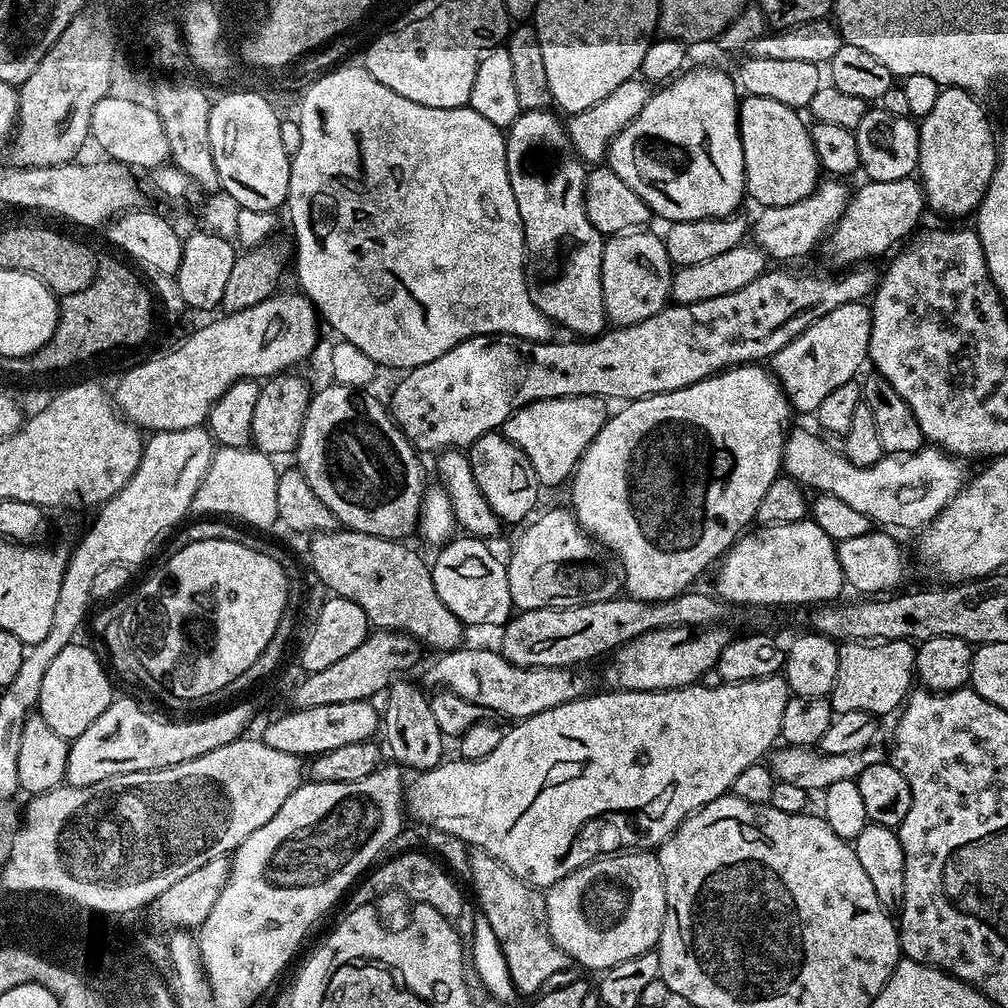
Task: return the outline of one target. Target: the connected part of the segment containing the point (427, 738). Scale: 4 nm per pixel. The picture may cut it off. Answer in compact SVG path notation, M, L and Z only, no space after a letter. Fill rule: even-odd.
M408 678L393 679L386 689L386 697L388 696L388 701L385 702L384 708L382 704L382 736L384 732L384 740L385 740L385 741L383 740L383 743L386 745L386 748L387 748L386 743L388 743L388 748L390 751L392 751L393 758L397 760L393 761L395 761L397 765L403 766L405 769L413 768L414 770L413 773L419 774L425 772L426 770L430 770L434 766L438 766L445 759L446 753L444 753L444 744L446 744L446 737L443 736L442 733L438 730L438 722L434 722L434 713L430 711L429 697L426 694L424 696L423 692L420 689L415 688L415 686L412 685L410 681L404 679Z

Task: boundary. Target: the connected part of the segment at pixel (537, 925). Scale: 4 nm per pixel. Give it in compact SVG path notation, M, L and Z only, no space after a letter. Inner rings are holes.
M481 848L469 851L467 875L472 876L472 892L480 907L479 915L484 916L494 930L494 937L505 956L513 986L521 997L535 997L545 987L543 984L547 980L554 979L559 972L570 967L567 954L552 941L548 929L545 893L522 882L522 878L514 875L501 860L486 854L486 850Z

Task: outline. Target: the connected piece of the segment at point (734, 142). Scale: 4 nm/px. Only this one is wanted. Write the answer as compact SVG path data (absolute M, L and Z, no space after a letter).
M689 67L681 72L679 76L663 85L659 90L653 91L652 96L646 102L646 106L642 106L642 114L638 114L634 118L634 122L630 122L630 126L626 126L626 130L622 130L622 134L618 134L612 139L612 143L608 146L606 157L607 167L612 168L614 174L618 174L618 178L622 178L622 182L626 182L626 186L630 186L630 190L634 190L634 194L638 194L638 198L642 198L642 202L646 202L648 209L657 217L661 216L664 222L705 220L715 216L730 216L739 209L736 207L739 206L740 199L745 199L746 196L744 159L742 158L742 142L740 141L738 85L729 73L727 76L726 73L715 72L712 68L691 68Z

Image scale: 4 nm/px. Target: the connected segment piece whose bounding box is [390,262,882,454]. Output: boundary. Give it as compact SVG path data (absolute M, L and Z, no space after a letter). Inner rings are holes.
M872 262L857 264L847 270L837 271L835 273L837 276L827 276L824 272L803 272L802 269L796 268L800 266L780 266L777 267L780 268L777 272L765 270L758 278L754 278L754 282L750 282L750 286L742 286L742 290L734 290L734 294L722 294L722 298L706 298L706 302L694 302L693 304L672 302L658 314L654 314L637 324L631 324L625 328L612 326L595 338L572 339L573 341L568 340L565 344L523 340L521 336L471 336L468 340L463 340L461 344L456 344L450 350L446 350L446 354L442 354L442 358L434 358L434 362L426 362L417 368L407 369L401 375L404 377L397 382L396 389L392 392L392 404L390 403L392 418L417 453L433 452L433 454L439 454L445 450L467 449L469 444L472 444L478 438L482 438L482 434L503 429L505 422L519 408L524 408L526 405L539 400L557 400L567 396L599 396L607 398L609 401L612 399L620 400L616 402L627 402L629 400L641 400L644 396L653 396L663 392L670 394L674 390L690 386L694 382L706 379L708 376L715 376L716 373L724 371L725 368L735 368L737 364L767 361L775 352L782 350L782 346L786 346L786 342L798 338L798 334L802 334L802 330L806 330L806 326L818 322L818 318L830 314L830 310L838 310L838 306L846 306L850 302L867 301L875 293L876 285L879 284L882 275L881 269L879 267L876 269L876 266Z

